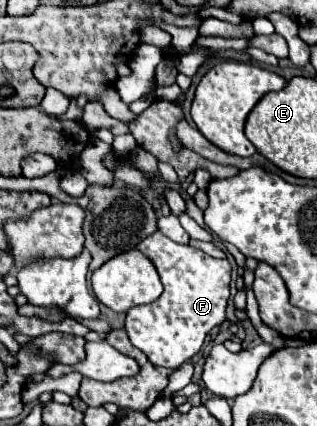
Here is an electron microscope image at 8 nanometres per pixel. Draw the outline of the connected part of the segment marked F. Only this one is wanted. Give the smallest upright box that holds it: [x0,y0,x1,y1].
[125,231,231,369]

